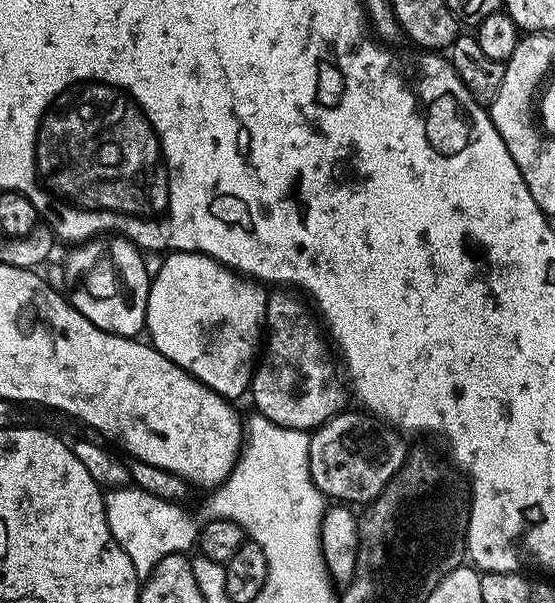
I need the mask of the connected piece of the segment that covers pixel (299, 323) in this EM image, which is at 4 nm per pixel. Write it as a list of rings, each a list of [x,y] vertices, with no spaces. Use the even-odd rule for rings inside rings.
[[[283,287],[276,289],[276,293],[267,295],[265,348],[251,377],[249,398],[259,408],[258,416],[286,429],[314,431],[330,417],[344,412],[343,385],[335,378],[335,365],[327,350],[328,338],[324,330],[319,330],[320,322],[307,314],[304,298]]]

